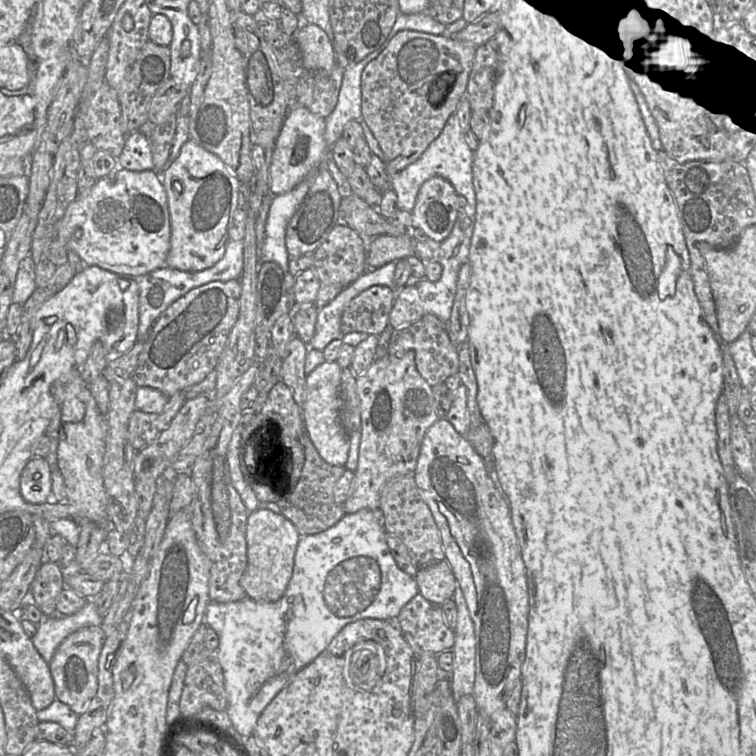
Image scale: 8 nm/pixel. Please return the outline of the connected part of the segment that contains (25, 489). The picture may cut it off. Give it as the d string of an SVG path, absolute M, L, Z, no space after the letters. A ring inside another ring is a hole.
M32 457L20 477L21 496L30 504L45 503L52 488L51 468L46 459Z

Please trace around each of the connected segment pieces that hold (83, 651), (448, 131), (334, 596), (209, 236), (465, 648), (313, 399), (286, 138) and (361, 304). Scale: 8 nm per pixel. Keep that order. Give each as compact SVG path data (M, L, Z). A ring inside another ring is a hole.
M101 626L82 628L70 634L56 649L49 669L54 683L55 697L77 715L83 714L98 688L98 659L105 641Z
M456 113L451 114L440 135L430 143L423 154L391 177L391 189L397 194L398 209L412 212L422 184L433 176L441 176L448 180L457 194L465 196L469 204L476 202L473 184L474 155L475 151L471 150L466 143L465 131L461 128Z
M362 509L346 514L323 532L300 536L292 576L279 600L259 602L246 597L237 602L208 603L204 623L213 628L219 638L217 653L228 699L226 710L241 737L253 734L266 706L347 624L359 619L395 621L402 608L419 593L415 578L397 565L387 545L386 534L379 511Z
M191 138L182 145L178 157L162 170L170 216L170 248L165 265L189 272L212 267L223 257L230 241L229 229L242 183L217 155ZM175 181L183 185L180 193L174 189Z
M458 586L453 599L457 606L457 623L453 667L450 673L452 694L455 701L462 696L473 694L476 673L476 639L474 624L470 617L463 592Z
M324 361L309 373L302 407L305 431L321 458L334 466L346 464L350 447L349 433L342 426L339 414L341 369L336 361Z
M290 107L276 139L269 168L269 189L273 196L290 191L310 173L324 167L323 161L330 156L324 132L325 118L311 113L305 107Z
M372 286L352 299L341 318L341 331L364 332L380 335L389 325L394 289L386 286Z

